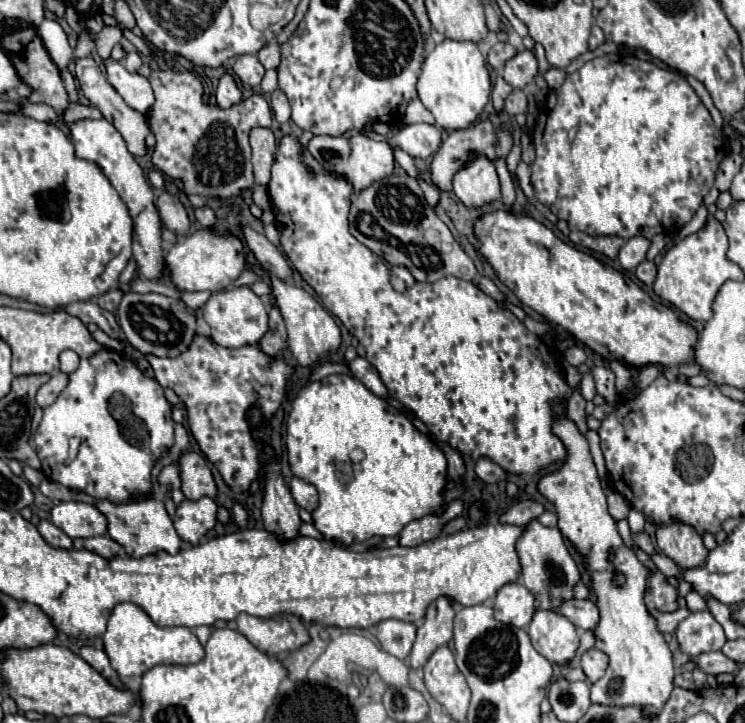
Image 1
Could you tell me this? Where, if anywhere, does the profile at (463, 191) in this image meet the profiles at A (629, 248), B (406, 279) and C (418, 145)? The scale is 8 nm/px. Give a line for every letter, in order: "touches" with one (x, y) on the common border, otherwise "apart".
A: apart
B: apart
C: apart

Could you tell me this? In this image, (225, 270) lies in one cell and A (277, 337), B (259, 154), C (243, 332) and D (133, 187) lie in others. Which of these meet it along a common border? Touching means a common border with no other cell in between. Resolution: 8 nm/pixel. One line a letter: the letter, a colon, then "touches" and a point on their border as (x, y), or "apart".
A: apart
B: apart
C: touches (222, 290)
D: touches (165, 264)

